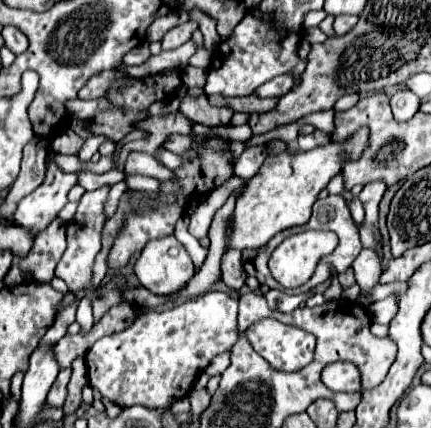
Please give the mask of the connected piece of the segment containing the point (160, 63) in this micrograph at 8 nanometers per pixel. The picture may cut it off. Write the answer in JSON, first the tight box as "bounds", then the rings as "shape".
{"bounds":[119,42,195,76],"shape":[[[187,42],[177,50],[169,50],[169,52],[161,52],[157,56],[151,56],[145,64],[141,66],[119,66],[119,72],[127,72],[131,76],[151,76],[155,72],[161,72],[165,68],[185,68],[189,64],[189,58],[195,54],[195,44]]]}

